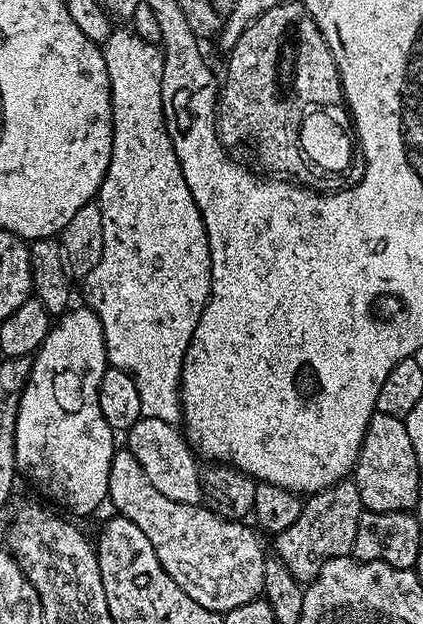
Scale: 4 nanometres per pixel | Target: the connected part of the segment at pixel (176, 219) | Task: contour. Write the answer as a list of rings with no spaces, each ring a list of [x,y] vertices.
[[[117,27],[105,38],[102,51],[106,64],[106,74],[110,78],[110,102],[112,103],[112,153],[110,166],[106,170],[106,178],[100,187],[98,203],[102,210],[102,258],[98,258],[98,266],[90,270],[90,274],[83,277],[84,292],[88,295],[87,307],[98,314],[98,322],[102,322],[103,340],[106,342],[108,363],[124,373],[135,378],[138,387],[138,398],[141,399],[141,416],[161,419],[177,425],[183,412],[180,406],[181,368],[184,365],[185,352],[189,348],[190,338],[202,318],[202,310],[208,302],[208,295],[212,293],[212,259],[210,246],[206,238],[206,226],[202,222],[202,214],[194,202],[194,194],[190,194],[190,186],[186,186],[186,178],[182,178],[182,166],[178,162],[178,154],[174,154],[174,146],[166,130],[164,115],[162,114],[162,70],[164,69],[164,53],[155,44],[140,38],[131,27]]]

